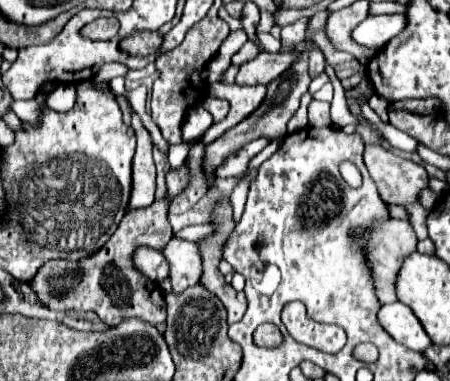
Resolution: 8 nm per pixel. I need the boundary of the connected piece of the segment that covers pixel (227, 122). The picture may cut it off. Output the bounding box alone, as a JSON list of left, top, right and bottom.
[201,82,265,144]

